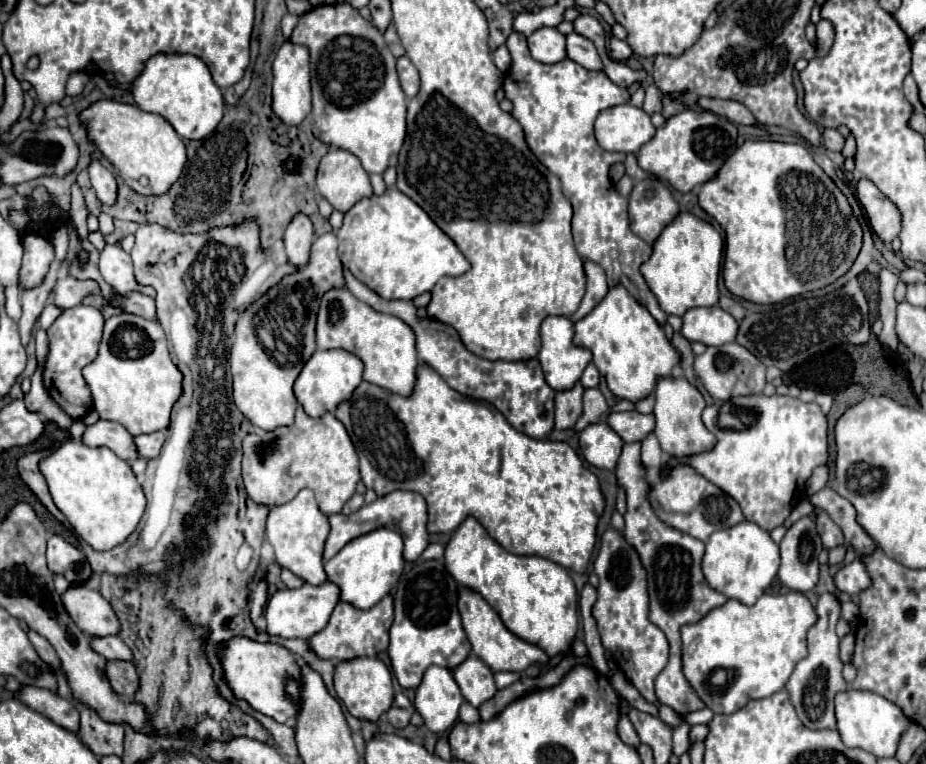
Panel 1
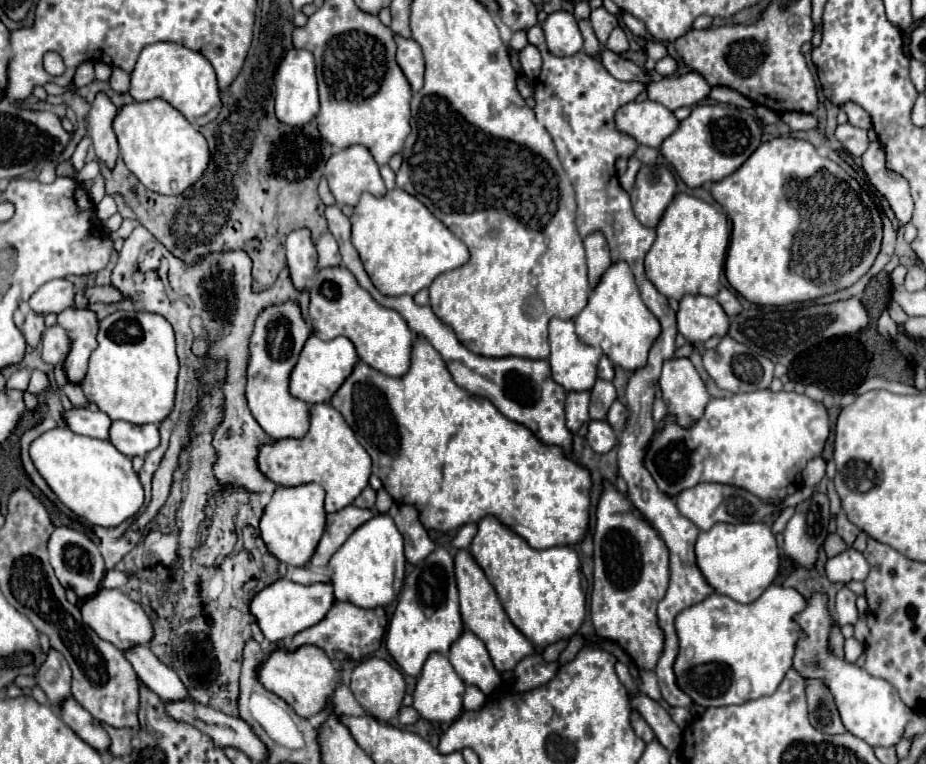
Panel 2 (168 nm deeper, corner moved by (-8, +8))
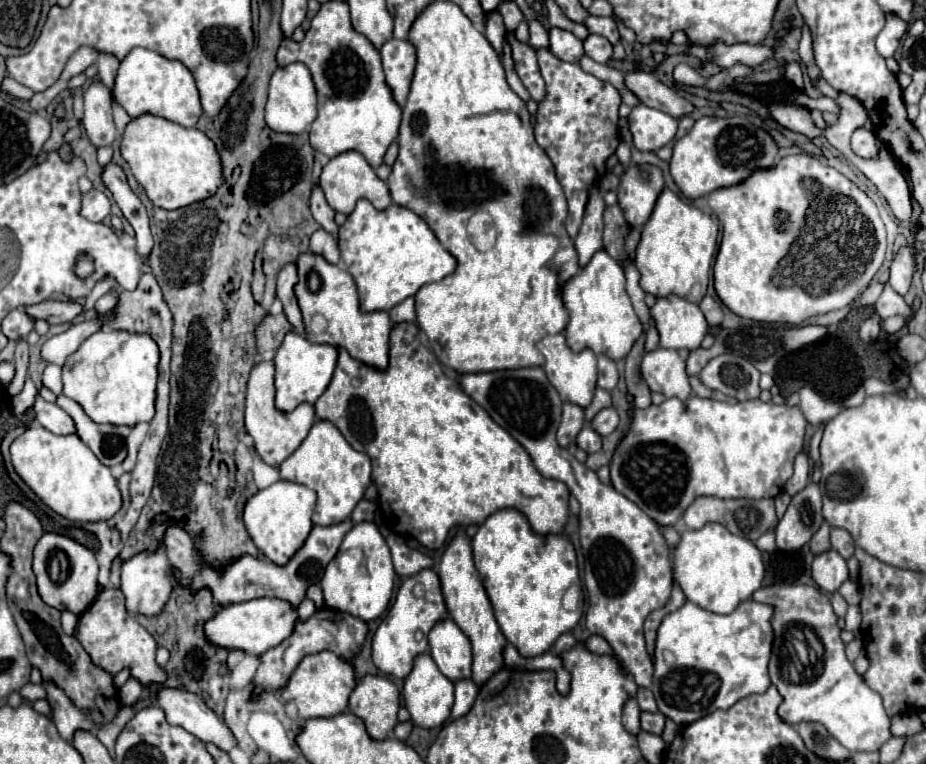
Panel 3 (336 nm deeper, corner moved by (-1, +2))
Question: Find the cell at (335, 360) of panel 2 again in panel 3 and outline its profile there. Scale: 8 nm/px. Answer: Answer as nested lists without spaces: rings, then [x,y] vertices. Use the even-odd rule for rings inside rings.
[[[288,332],[274,354],[276,366],[276,408],[282,412],[294,410],[302,402],[314,404],[318,396],[326,390],[336,368],[338,350],[330,344],[312,344],[296,332]]]

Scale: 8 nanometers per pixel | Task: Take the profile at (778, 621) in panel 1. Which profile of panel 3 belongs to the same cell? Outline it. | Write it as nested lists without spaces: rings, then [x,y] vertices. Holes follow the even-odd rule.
[[[754,600],[742,602],[732,614],[712,614],[692,602],[686,602],[682,608],[666,614],[662,618],[662,624],[658,628],[656,636],[656,648],[654,648],[654,684],[650,686],[658,710],[674,720],[678,726],[692,724],[714,710],[728,710],[734,706],[740,698],[746,698],[748,694],[766,692],[770,686],[768,678],[768,660],[770,660],[770,648],[772,648],[772,608],[768,604],[758,604]],[[668,650],[674,654],[676,662],[674,666],[668,666],[662,658],[662,652]]]

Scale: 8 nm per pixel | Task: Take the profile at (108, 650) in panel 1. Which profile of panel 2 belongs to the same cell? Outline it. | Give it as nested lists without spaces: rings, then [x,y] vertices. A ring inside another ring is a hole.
[[[131,646],[123,652],[137,672],[139,680],[147,684],[163,700],[187,700],[189,694],[179,676],[167,668],[147,646]]]

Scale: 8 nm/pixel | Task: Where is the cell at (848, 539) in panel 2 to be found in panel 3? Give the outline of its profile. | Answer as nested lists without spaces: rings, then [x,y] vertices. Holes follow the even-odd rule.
[[[832,528],[830,540],[832,540],[832,550],[836,550],[844,560],[850,560],[850,556],[854,554],[852,536],[846,530],[842,530],[842,528]]]

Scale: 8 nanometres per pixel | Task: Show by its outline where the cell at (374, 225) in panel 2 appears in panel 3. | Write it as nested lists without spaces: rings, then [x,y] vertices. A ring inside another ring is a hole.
[[[358,200],[352,216],[348,216],[348,220],[338,228],[338,246],[342,262],[348,266],[346,270],[352,274],[358,286],[360,308],[364,312],[374,310],[388,312],[408,296],[414,296],[424,284],[438,282],[444,276],[452,274],[456,268],[454,256],[450,256],[450,252],[438,242],[428,224],[420,216],[398,204],[390,204],[386,210],[376,210],[368,200]]]

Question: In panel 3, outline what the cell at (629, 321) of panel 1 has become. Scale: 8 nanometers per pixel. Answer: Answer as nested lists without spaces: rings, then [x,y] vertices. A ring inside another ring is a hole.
[[[598,250],[592,260],[578,272],[578,276],[572,276],[562,286],[562,302],[570,314],[564,336],[574,352],[590,348],[596,354],[606,354],[612,360],[626,358],[632,344],[642,334],[642,324],[630,304],[624,286],[624,270],[614,258],[606,254],[606,250]]]

